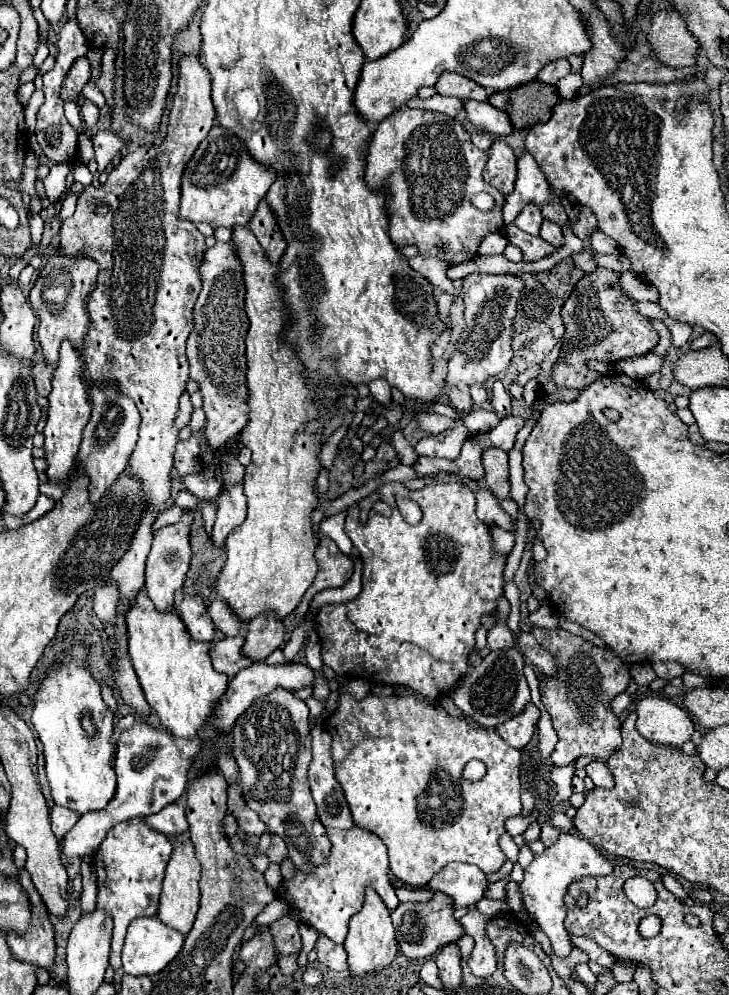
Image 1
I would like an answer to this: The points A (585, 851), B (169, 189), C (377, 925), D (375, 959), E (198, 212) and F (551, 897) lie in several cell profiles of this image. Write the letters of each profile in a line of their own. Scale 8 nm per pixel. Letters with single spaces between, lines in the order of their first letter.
A F
B
C D
E

